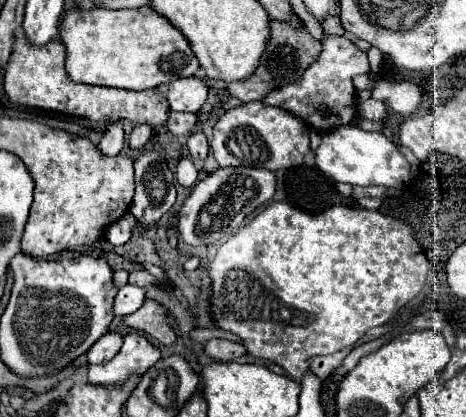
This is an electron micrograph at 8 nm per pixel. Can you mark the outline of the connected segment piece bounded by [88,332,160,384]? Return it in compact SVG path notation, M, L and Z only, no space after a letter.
M136 332L126 334L124 346L110 362L90 366L88 382L90 384L122 384L122 380L126 380L126 376L130 376L134 368L138 368L138 372L146 372L158 360L160 360L160 350L152 346L146 340L146 336Z

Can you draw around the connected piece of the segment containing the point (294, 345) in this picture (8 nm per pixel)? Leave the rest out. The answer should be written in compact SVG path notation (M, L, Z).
M272 202L268 204L250 224L242 226L234 236L230 236L216 252L216 258L208 264L208 276L210 276L210 286L212 292L208 296L210 300L210 316L216 324L216 328L232 332L236 338L240 338L238 342L246 348L246 354L256 356L256 358L264 358L264 360L272 360L274 364L282 366L284 374L290 376L290 380L300 382L302 376L306 372L310 372L310 358L314 356L326 356L326 354L334 354L346 346L356 344L370 328L382 326L386 324L390 318L396 316L396 312L406 306L426 284L428 278L428 258L422 252L420 242L416 240L412 228L408 224L404 224L398 218L392 216L384 216L380 212L374 210L362 210L362 208L348 208L348 206L334 206L328 208L320 214L306 214L298 208L294 208L288 202Z

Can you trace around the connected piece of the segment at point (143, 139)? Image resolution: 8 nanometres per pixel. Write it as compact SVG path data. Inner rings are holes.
M138 124L138 126L134 126L134 130L130 134L128 146L130 146L130 150L144 150L150 144L150 138L152 138L152 128L146 124Z

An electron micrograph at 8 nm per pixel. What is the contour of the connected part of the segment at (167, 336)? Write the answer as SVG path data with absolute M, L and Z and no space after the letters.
M146 300L144 306L134 314L128 314L124 322L138 332L146 332L154 336L164 345L172 344L177 338L177 334L174 334L172 326L166 320L166 310L154 300Z

